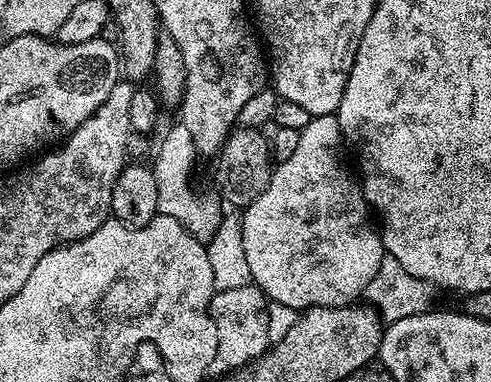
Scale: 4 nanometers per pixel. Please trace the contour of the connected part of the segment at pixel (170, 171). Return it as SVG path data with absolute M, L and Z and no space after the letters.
M181 121L174 122L151 165L154 180L157 183L158 212L173 217L191 236L206 245L220 226L223 201L216 192L212 191L209 195L203 195L191 187L194 161L197 161L197 156L189 129Z

